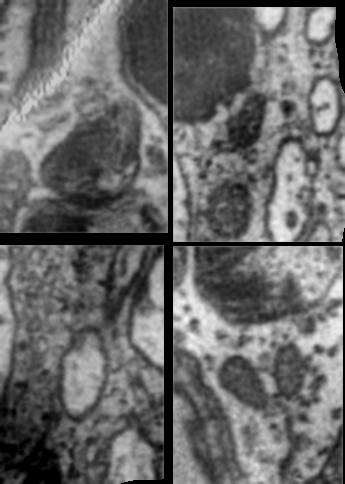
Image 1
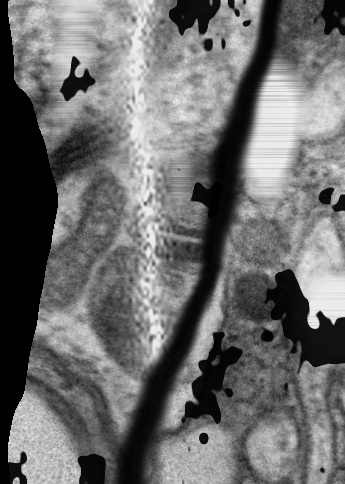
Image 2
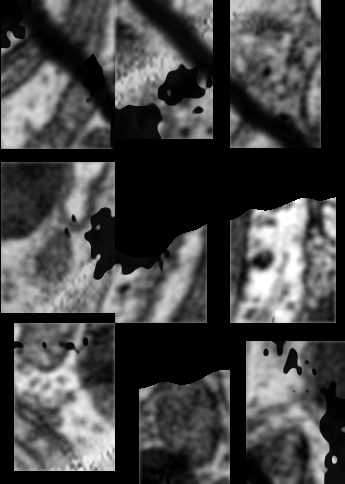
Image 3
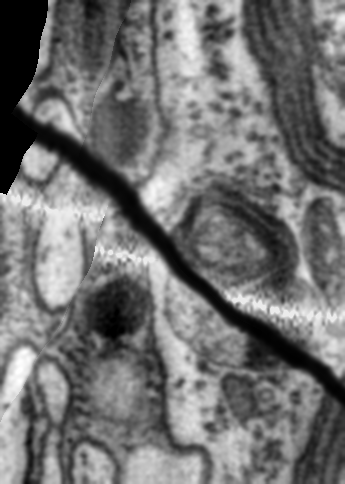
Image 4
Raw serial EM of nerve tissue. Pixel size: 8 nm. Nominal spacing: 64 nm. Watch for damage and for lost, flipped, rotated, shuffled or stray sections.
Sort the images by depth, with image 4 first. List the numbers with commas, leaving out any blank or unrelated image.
4, 2, 3, 1

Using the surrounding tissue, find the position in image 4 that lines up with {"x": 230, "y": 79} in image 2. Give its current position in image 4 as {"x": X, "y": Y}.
{"x": 198, "y": 127}

